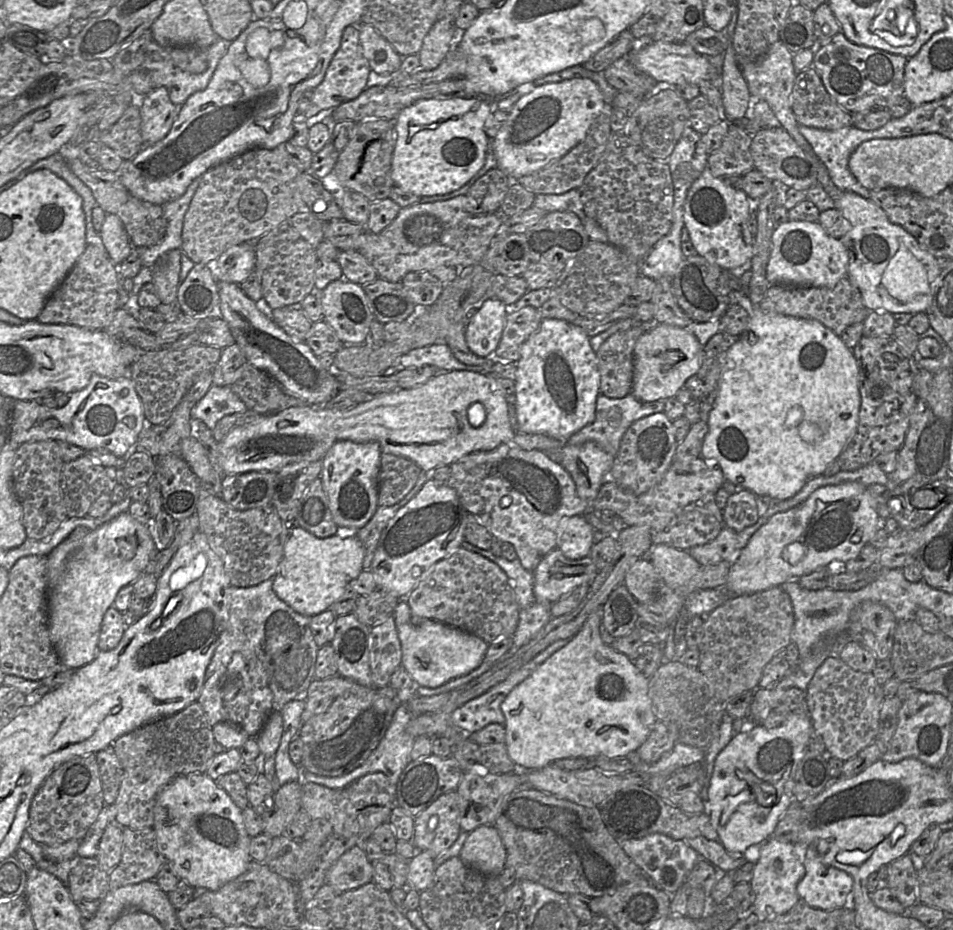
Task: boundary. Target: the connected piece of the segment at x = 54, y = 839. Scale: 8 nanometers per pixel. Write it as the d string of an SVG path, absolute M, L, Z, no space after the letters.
M89 753L71 758L55 766L35 793L31 801L25 832L35 842L46 846L57 846L72 839L82 840L96 821L104 804L103 787L96 754Z

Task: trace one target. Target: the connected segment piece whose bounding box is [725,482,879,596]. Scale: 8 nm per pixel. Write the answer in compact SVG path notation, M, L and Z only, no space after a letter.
M845 482L820 487L800 505L771 516L755 532L732 563L725 589L733 596L753 594L798 580L833 560L846 563L873 538L878 517L867 486Z

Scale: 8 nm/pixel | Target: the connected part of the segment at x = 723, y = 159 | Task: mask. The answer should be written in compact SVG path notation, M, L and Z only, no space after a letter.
M731 123L718 150L709 154L707 167L715 177L744 176L755 169L751 154L753 134Z

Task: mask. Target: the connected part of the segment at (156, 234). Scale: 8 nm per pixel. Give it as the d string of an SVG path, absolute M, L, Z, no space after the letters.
M78 158L66 160L72 172L90 188L100 208L106 214L114 214L121 219L133 247L151 247L163 240L168 223L162 205L152 204L132 196L115 172L91 169Z

